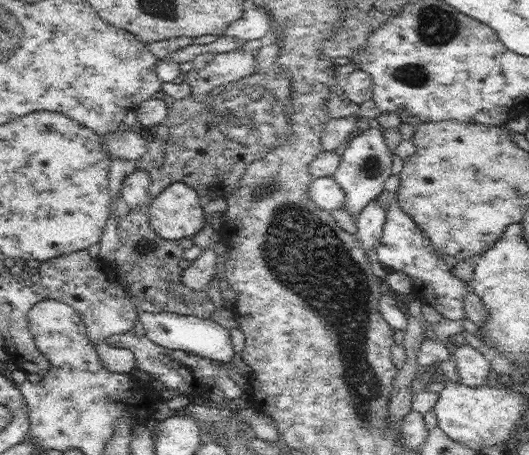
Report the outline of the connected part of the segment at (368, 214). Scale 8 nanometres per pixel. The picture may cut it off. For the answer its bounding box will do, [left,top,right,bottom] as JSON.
[357,201,389,252]

